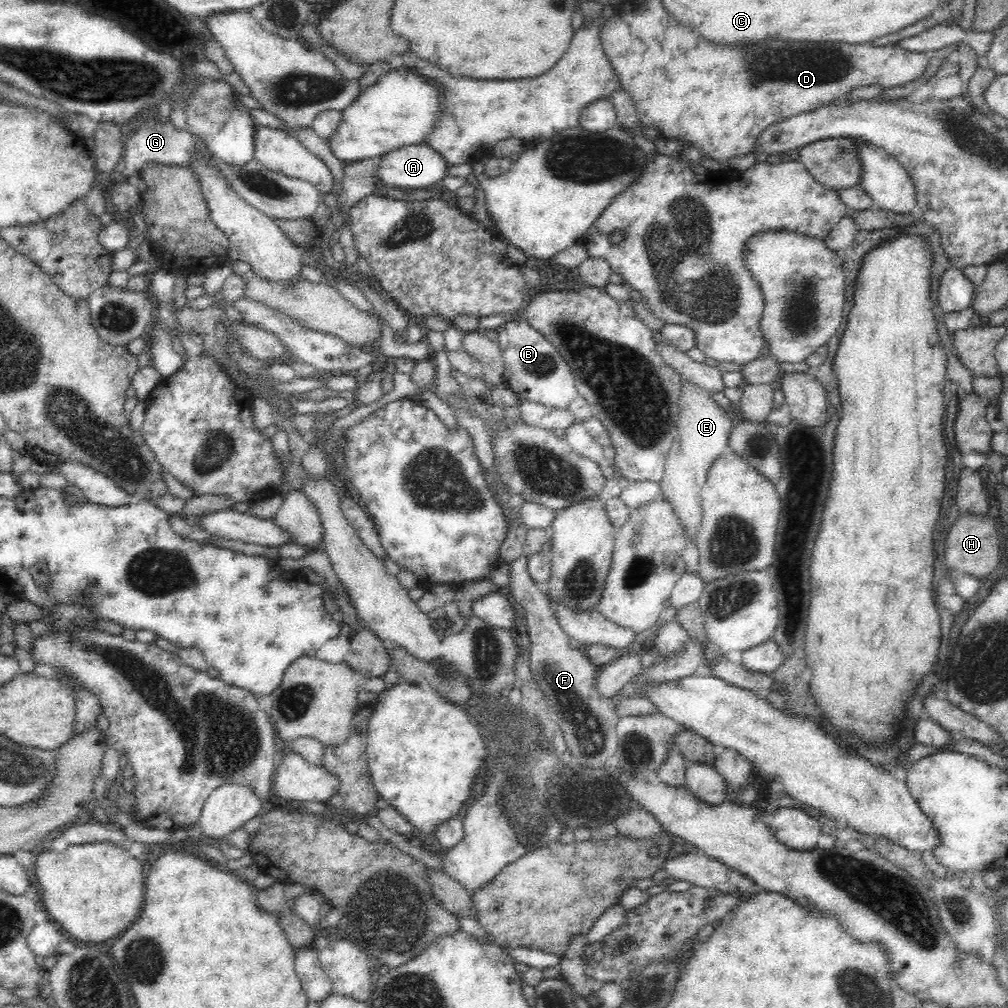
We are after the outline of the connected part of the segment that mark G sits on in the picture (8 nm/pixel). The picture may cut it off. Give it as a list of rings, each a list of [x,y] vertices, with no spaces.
[[[153,114],[145,119],[140,126],[134,130],[133,134],[124,143],[122,160],[125,163],[123,176],[138,173],[140,168],[146,163],[160,163],[167,165],[177,165],[188,167],[192,162],[194,154],[194,139],[192,133],[186,128],[178,129],[174,127],[172,121],[161,120],[157,114]]]

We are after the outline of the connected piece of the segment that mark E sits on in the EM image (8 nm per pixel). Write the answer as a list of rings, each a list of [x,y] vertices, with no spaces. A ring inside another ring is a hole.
[[[683,380],[682,396],[680,396],[680,412],[678,417],[678,430],[672,443],[670,452],[666,457],[665,471],[661,480],[660,495],[670,503],[680,525],[684,529],[685,538],[698,542],[698,531],[702,522],[702,507],[700,497],[704,488],[707,470],[712,462],[725,452],[728,447],[732,420],[725,410],[712,402],[710,394],[696,387],[692,381]]]

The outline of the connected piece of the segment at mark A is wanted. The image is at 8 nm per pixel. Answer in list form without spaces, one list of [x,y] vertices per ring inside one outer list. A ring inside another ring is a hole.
[[[426,142],[409,144],[381,156],[379,180],[396,188],[426,188],[448,176],[450,164]]]

